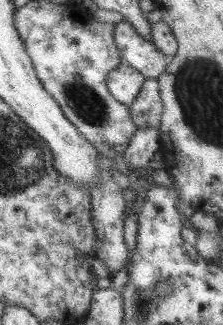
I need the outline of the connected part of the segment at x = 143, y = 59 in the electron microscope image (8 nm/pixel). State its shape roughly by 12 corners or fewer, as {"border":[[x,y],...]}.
{"border":[[129,22],[113,37],[122,60],[146,79],[165,72],[169,58]]}

